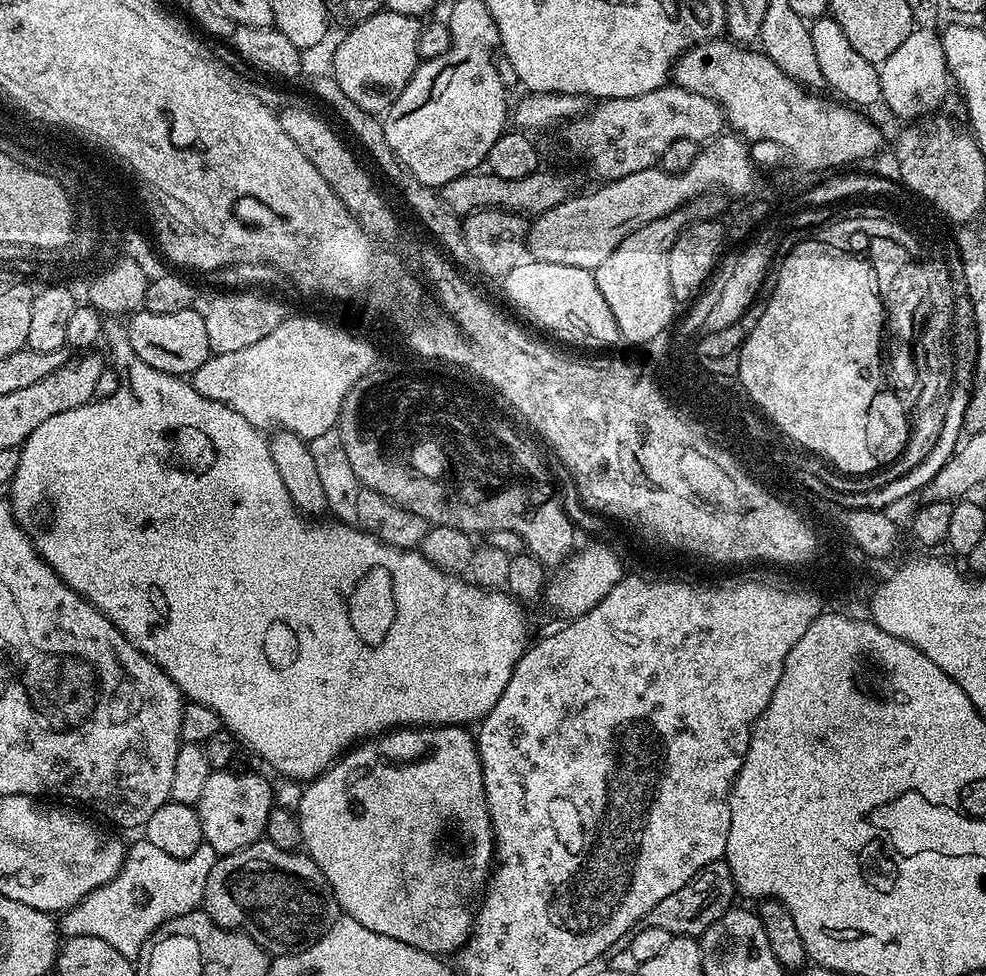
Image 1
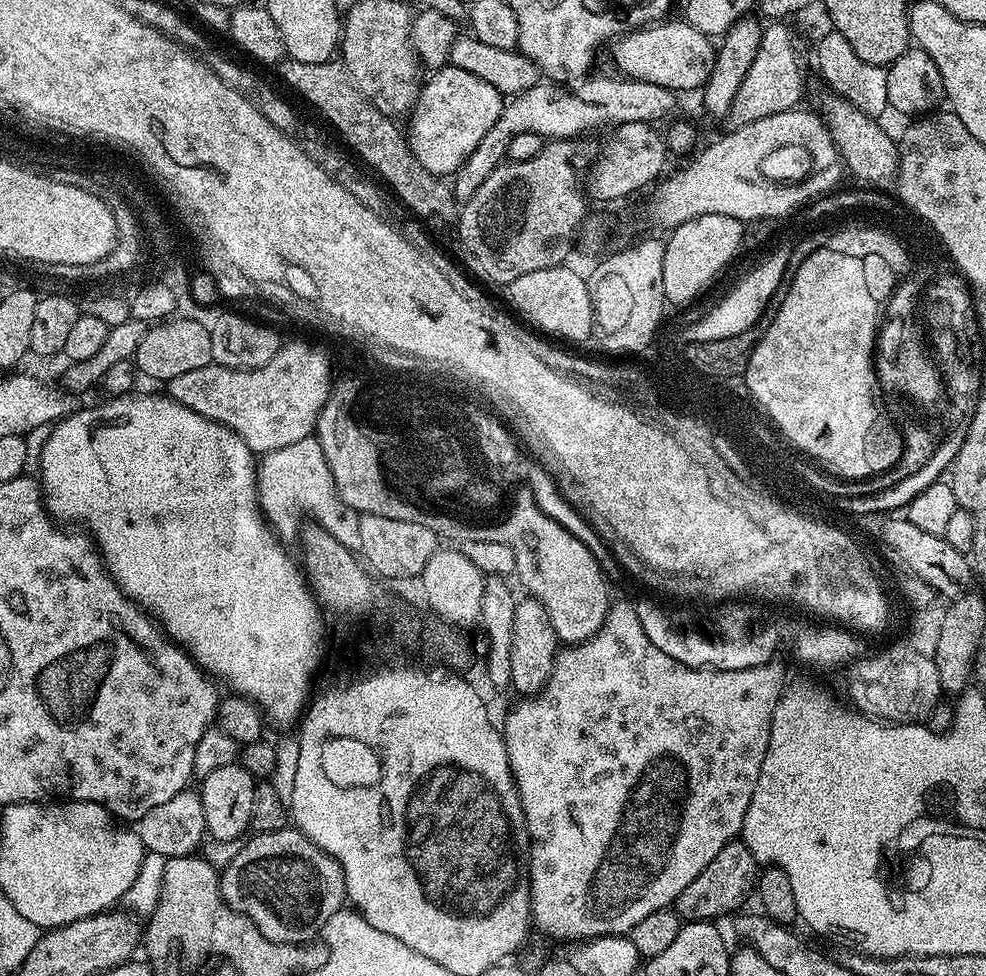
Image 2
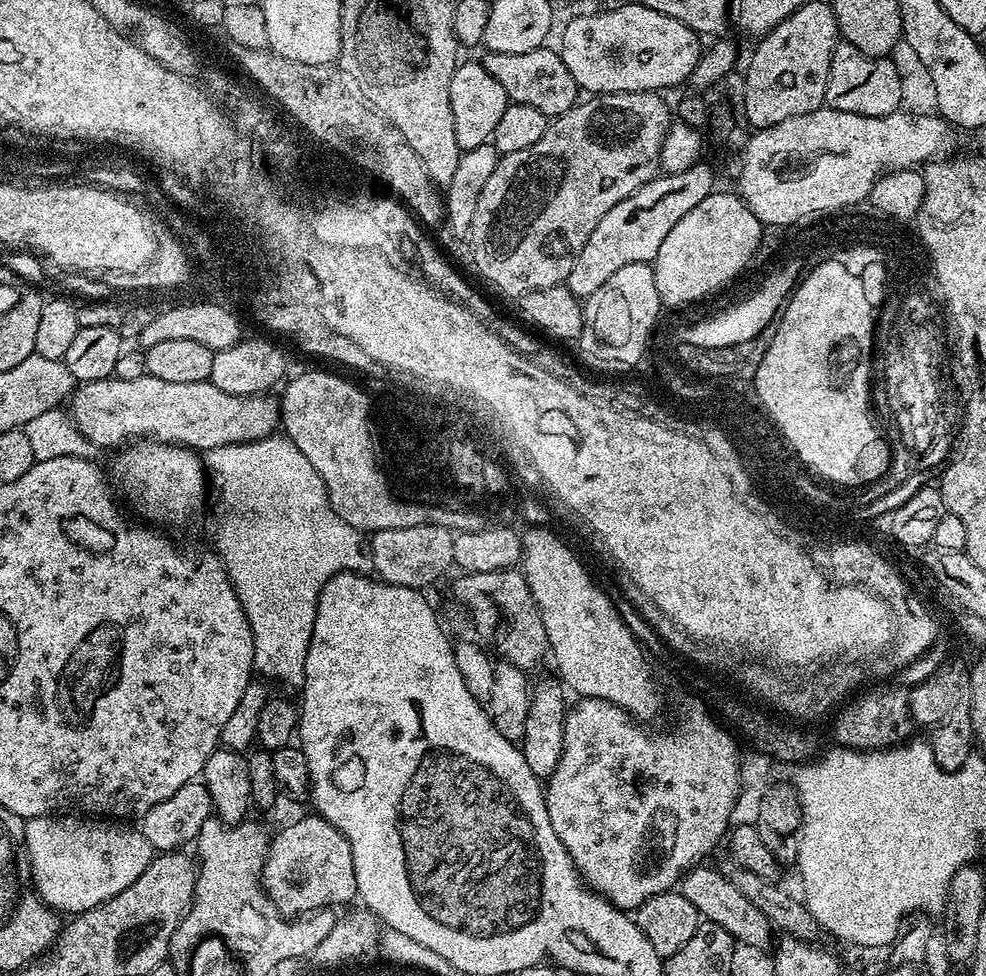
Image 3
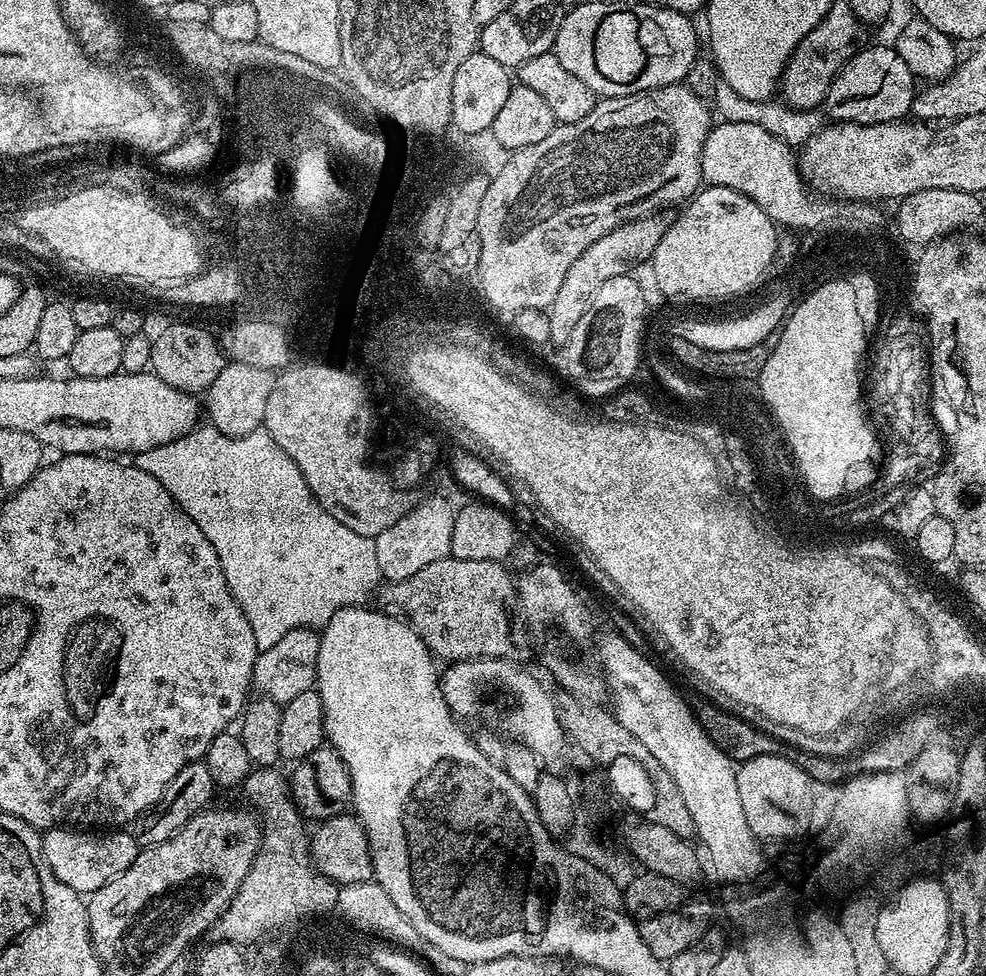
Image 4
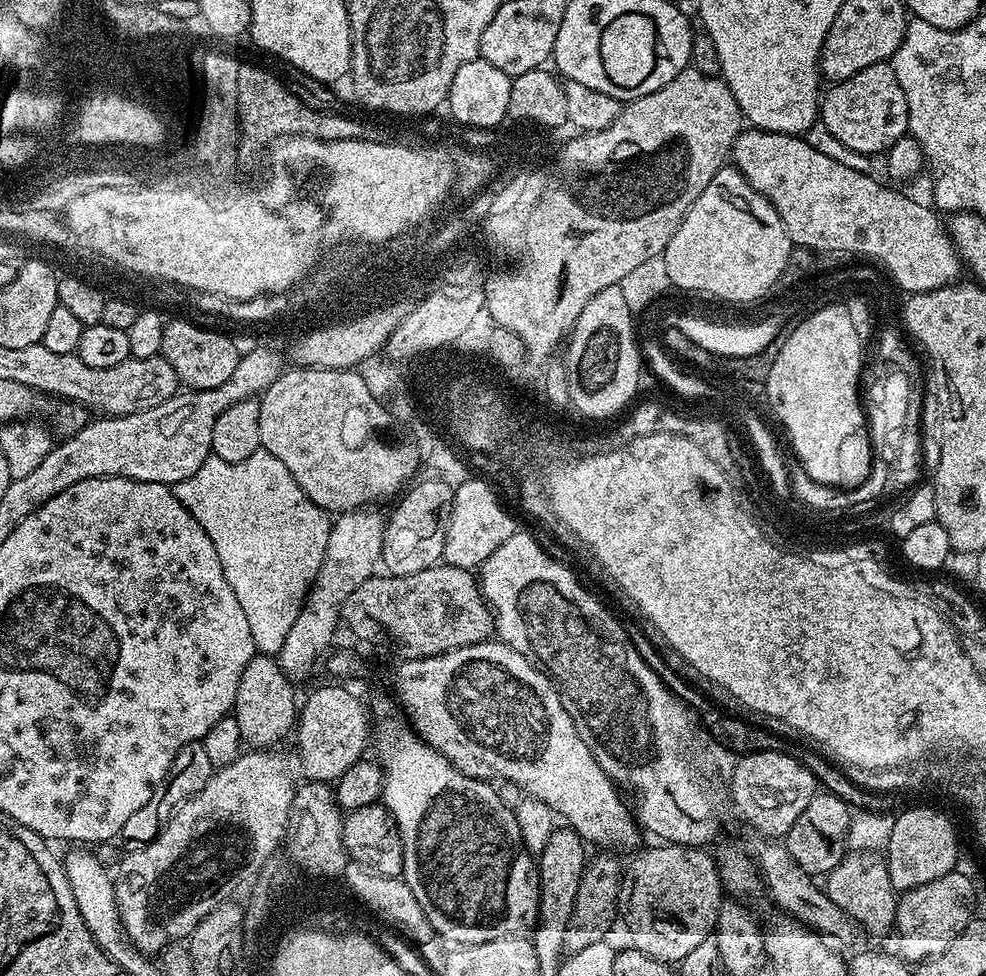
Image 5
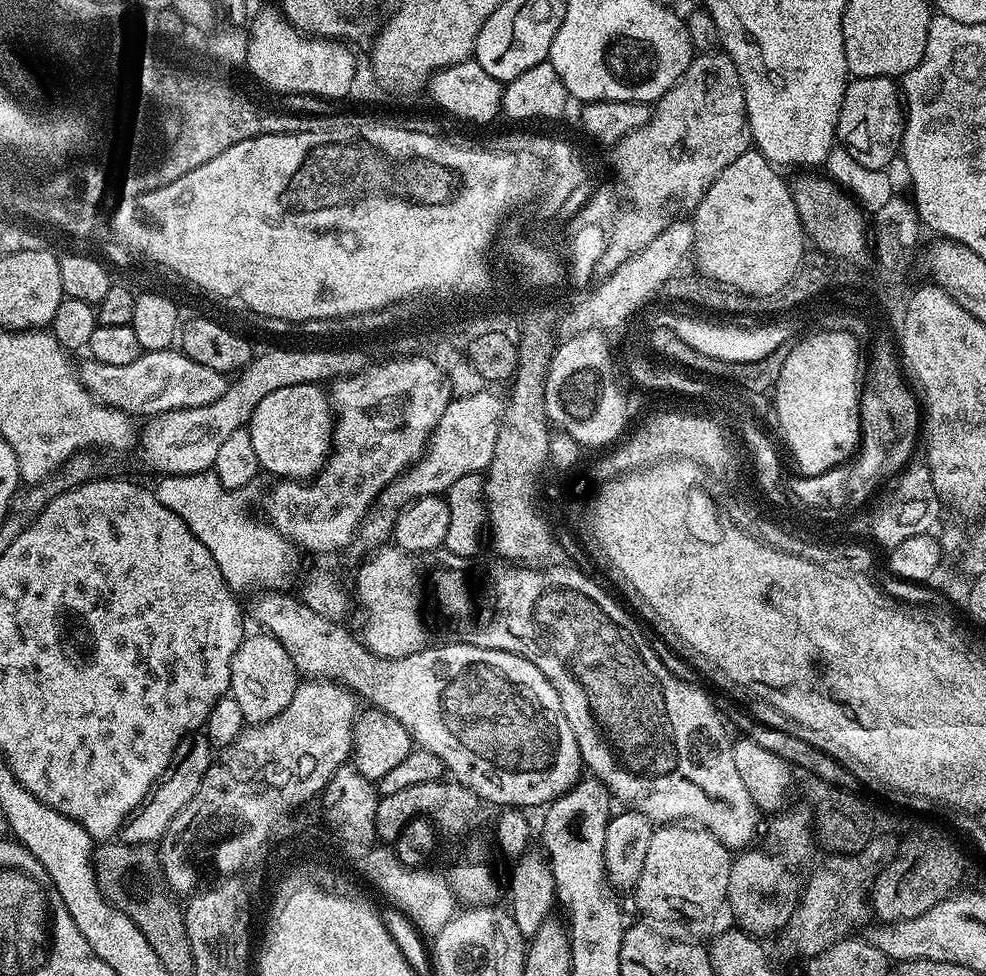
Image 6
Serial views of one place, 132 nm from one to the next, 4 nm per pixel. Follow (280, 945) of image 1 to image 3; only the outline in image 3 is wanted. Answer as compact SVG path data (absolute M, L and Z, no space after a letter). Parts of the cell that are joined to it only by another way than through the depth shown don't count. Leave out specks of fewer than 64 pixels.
M304 814L300 821L285 823L277 836L271 837L268 853L264 859L264 869L260 872L260 882L264 893L276 903L277 910L289 918L304 918L310 912L322 908L335 909L336 904L348 904L357 899L356 879L354 878L354 854L350 842L330 822L315 814Z

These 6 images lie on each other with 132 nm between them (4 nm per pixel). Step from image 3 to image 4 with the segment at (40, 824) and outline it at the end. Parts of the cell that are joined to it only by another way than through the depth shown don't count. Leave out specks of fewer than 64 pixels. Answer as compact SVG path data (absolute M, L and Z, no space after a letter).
M71 827L49 828L43 833L44 861L50 866L50 870L66 886L81 894L91 894L98 891L106 882L118 878L122 870L126 870L134 862L138 851L135 835L128 830L73 830Z

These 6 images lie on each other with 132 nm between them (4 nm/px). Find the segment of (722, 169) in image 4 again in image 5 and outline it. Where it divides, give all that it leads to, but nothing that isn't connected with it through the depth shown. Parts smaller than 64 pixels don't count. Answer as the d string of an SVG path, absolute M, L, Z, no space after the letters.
M745 127L732 143L730 160L744 175L746 182L750 182L750 186L754 186L754 190L765 196L774 210L778 210L780 217L787 220L789 231L796 240L820 248L851 249L852 252L867 252L871 256L878 256L892 268L901 293L904 294L933 292L947 288L961 279L962 261L956 253L956 246L942 220L940 224L941 217L927 203L919 204L918 201L879 184L875 175L855 172L850 170L850 166L842 166L842 162L834 162L834 158L826 158L826 154L814 150L814 146L810 146L803 135L787 136L761 128Z

